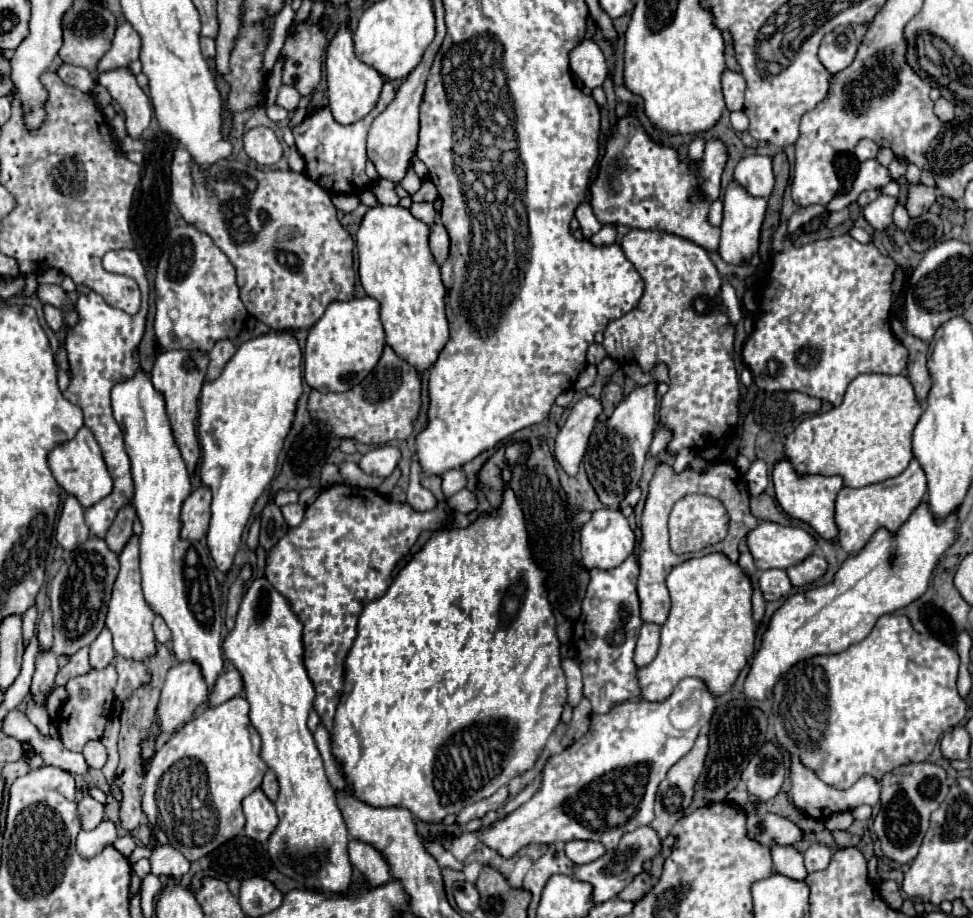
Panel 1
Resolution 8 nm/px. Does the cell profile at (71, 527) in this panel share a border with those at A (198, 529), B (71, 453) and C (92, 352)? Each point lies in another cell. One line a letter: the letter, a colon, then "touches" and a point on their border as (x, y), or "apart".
A: apart
B: touches (76, 499)
C: touches (86, 523)

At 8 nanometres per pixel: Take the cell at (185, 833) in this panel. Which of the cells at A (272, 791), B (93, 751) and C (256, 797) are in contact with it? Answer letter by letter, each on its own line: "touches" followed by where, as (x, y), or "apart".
A: touches (263, 777)
B: apart
C: touches (242, 808)

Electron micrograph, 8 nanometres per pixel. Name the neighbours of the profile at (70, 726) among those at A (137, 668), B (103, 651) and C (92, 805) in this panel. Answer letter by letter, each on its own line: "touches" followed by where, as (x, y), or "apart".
A: touches (115, 683)
B: touches (101, 669)
C: apart

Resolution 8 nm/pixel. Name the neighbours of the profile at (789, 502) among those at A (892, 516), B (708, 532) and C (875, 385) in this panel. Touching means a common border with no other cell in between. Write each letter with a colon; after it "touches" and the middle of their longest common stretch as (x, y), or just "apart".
A: touches (834, 512)
B: apart
C: touches (812, 473)

